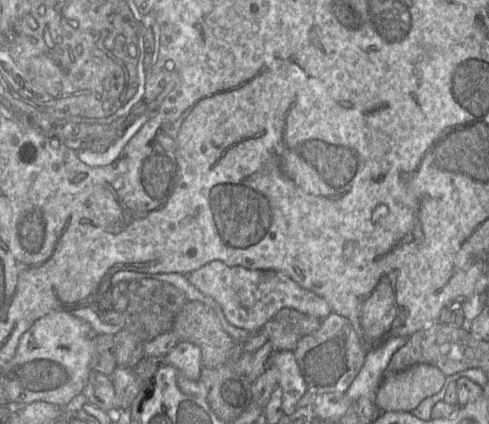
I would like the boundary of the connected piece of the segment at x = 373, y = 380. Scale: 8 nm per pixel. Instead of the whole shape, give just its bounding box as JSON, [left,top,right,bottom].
[346,336,407,403]

